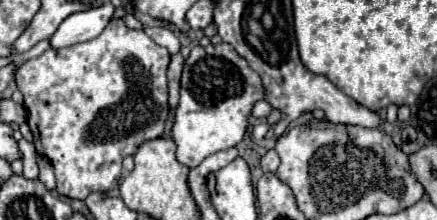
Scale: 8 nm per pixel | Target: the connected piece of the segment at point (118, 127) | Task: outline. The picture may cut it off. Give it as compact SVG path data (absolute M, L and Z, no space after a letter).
M112 18L110 24L104 28L104 32L98 38L82 42L82 44L76 44L76 46L66 46L66 48L60 48L60 50L48 48L42 56L32 58L32 60L24 62L18 68L16 84L18 84L18 90L24 94L24 106L26 106L26 112L28 112L28 126L30 126L30 130L34 134L34 144L36 144L38 154L46 156L54 166L54 174L56 174L56 182L58 182L56 184L58 194L62 194L66 198L86 200L86 196L92 194L92 192L108 192L108 190L112 190L118 184L120 176L122 176L122 160L124 160L124 156L134 154L140 144L144 144L146 140L158 138L164 132L164 124L166 124L166 118L168 118L168 76L166 76L168 62L170 62L170 54L168 54L166 48L158 46L142 30L126 28L122 18Z

